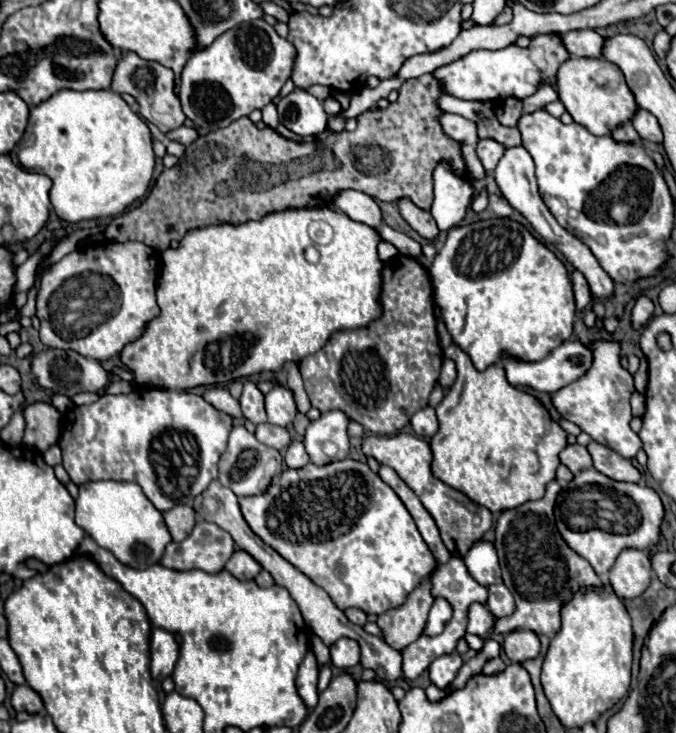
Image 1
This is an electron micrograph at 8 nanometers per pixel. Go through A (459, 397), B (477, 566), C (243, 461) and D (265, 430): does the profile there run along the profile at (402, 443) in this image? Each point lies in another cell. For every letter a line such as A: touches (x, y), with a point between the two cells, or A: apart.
A: touches (453, 486)
B: touches (470, 546)
C: apart
D: apart

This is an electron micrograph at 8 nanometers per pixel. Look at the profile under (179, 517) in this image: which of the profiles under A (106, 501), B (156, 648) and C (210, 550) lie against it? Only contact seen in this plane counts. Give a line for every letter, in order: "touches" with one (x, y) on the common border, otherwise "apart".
A: touches (166, 527)
B: apart
C: touches (188, 534)

